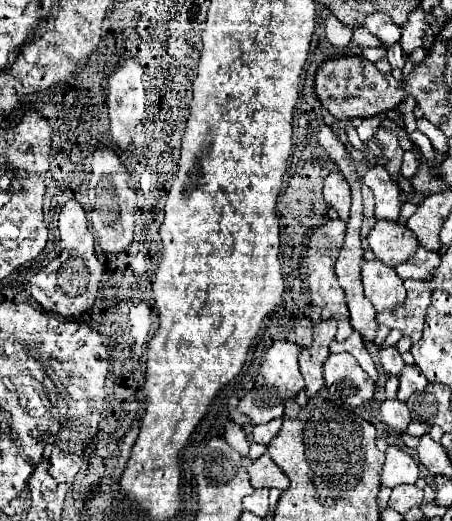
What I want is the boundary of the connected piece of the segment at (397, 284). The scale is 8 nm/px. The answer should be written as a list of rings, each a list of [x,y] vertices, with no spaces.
[[[379,259],[365,261],[361,265],[363,289],[365,297],[373,303],[375,311],[393,311],[403,305],[407,291],[403,287],[403,279],[395,273],[395,269]]]

